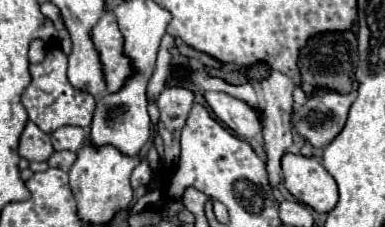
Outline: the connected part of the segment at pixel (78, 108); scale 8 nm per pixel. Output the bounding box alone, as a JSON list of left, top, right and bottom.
[22,46,94,134]

